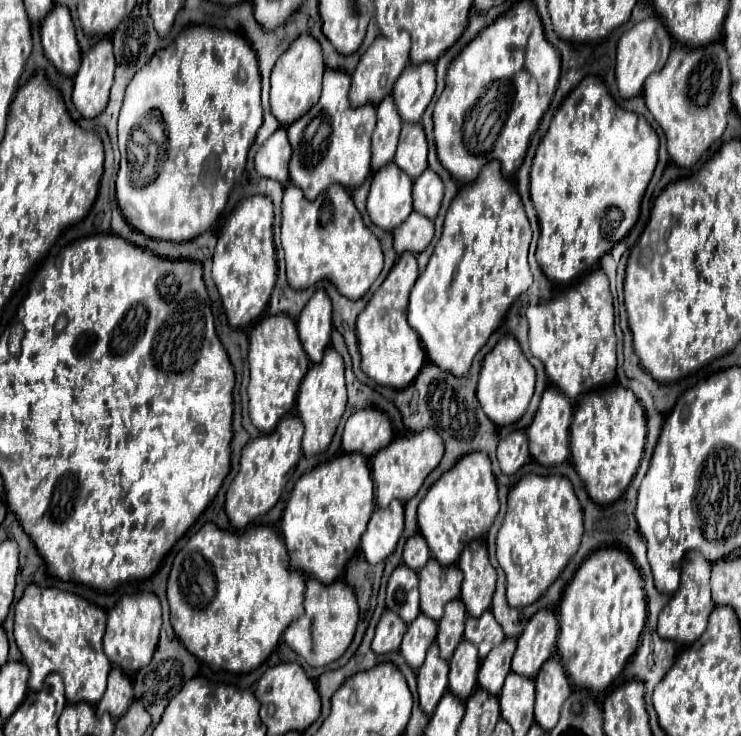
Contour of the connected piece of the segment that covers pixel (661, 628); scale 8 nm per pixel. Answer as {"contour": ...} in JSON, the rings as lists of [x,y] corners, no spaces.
{"contour":[[[689,550],[683,556],[683,566],[681,566],[681,584],[679,590],[673,594],[669,604],[661,610],[659,624],[657,624],[657,634],[665,640],[673,640],[679,644],[691,644],[699,640],[699,636],[707,628],[707,620],[711,610],[715,608],[711,600],[711,588],[709,588],[709,576],[711,576],[711,564],[697,552]]]}

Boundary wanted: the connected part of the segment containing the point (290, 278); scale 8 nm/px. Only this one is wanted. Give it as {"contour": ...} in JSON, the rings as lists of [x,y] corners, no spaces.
{"contour":[[[287,184],[281,244],[287,260],[287,282],[295,290],[305,290],[319,280],[329,280],[345,298],[359,300],[383,270],[381,244],[363,224],[359,210],[343,186],[331,186],[331,190],[325,190],[311,202],[295,184]]]}

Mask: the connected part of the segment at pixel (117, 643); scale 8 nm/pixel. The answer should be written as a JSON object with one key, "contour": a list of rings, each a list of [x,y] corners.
{"contour":[[[141,592],[135,596],[123,596],[107,616],[107,632],[103,648],[113,664],[119,664],[123,672],[133,674],[147,666],[155,654],[161,630],[161,604],[153,592]]]}

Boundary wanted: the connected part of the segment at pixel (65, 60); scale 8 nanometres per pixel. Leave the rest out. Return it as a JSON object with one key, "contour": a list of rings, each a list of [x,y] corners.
{"contour":[[[55,6],[41,24],[41,44],[45,58],[67,78],[77,74],[81,50],[75,38],[73,20],[67,6]]]}

